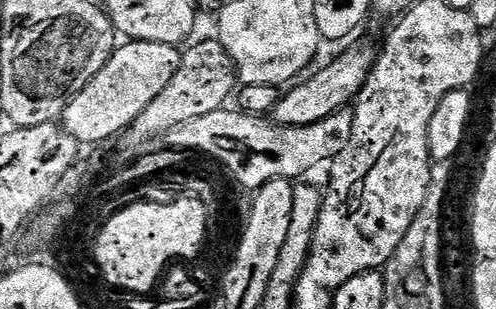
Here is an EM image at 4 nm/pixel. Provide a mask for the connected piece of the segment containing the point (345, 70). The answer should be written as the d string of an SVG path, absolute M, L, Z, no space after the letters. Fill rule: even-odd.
M355 44L352 48L345 49L324 72L312 71L306 79L299 82L304 82L304 84L296 83L294 87L287 90L292 90L292 92L284 91L280 95L273 113L275 123L285 126L309 126L313 122L321 122L334 112L348 107L359 95L359 91L367 85L367 79L375 65L376 55L376 45Z

